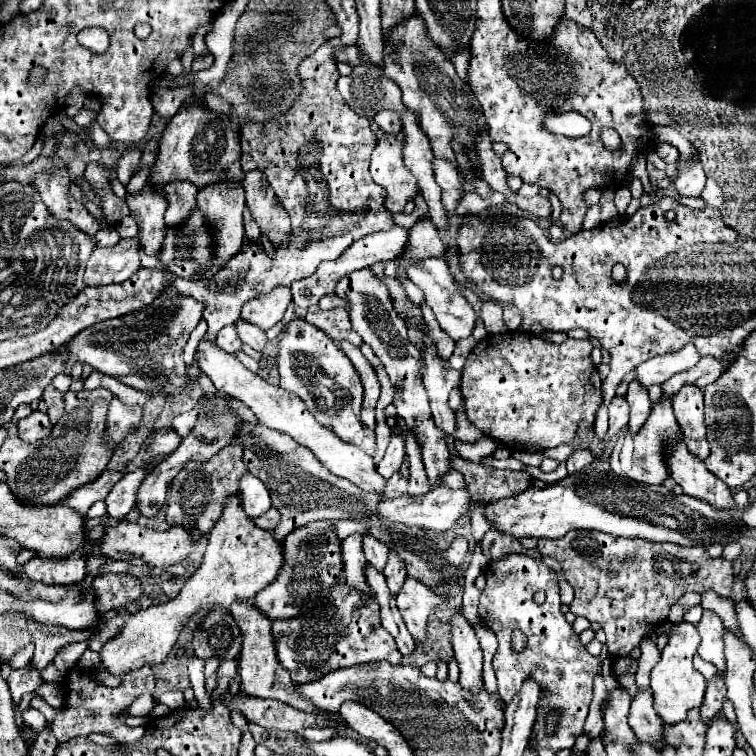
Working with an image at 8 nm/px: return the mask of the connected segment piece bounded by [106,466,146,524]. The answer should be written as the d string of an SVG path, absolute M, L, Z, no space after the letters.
M142 466L142 468L134 470L134 472L126 472L124 478L112 488L112 492L106 498L110 524L118 524L128 516L128 512L132 510L132 506L136 502L138 486L142 484L144 478L146 478L146 468Z

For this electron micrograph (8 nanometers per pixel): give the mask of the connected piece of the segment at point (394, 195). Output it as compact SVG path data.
M402 132L384 134L372 152L370 172L376 184L384 188L384 206L392 214L404 212L406 204L420 196L416 178L404 166Z

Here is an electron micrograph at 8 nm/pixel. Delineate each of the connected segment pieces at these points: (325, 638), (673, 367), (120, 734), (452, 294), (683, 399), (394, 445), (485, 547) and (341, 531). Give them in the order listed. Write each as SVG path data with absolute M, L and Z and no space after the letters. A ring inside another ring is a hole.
M338 584L330 590L326 604L306 612L296 620L274 620L272 622L278 662L290 672L294 684L304 684L320 678L326 672L366 664L376 660L388 660L392 664L402 662L402 654L396 648L394 638L380 624L378 602L364 600L348 584Z
M686 344L678 352L654 356L654 358L642 362L636 368L636 380L642 382L642 386L646 386L646 388L652 384L664 384L672 374L694 368L698 364L698 360L700 360L700 354L698 354L696 346Z
M74 664L70 672L64 676L62 684L62 698L64 704L58 708L56 718L50 724L52 734L58 740L58 746L74 736L88 736L88 734L106 734L112 736L118 744L132 744L142 738L144 734L139 734L139 727L120 727L118 726L118 716L122 710L126 710L140 694L144 692L154 692L154 674L150 666L142 666L138 670L132 670L122 676L122 682L118 688L108 688L94 680L92 674L88 674L80 664Z
M426 258L420 260L412 266L406 268L406 278L412 280L426 298L426 304L432 308L432 312L436 314L436 320L440 322L440 328L452 338L452 340L462 340L468 338L472 334L474 322L476 322L476 314L472 310L472 306L466 302L464 294L458 290L454 278L448 272L448 264L444 258Z
M684 384L674 396L674 414L678 424L682 426L684 438L706 438L706 424L704 424L704 402L702 390L694 384Z
M396 434L396 440L390 440L390 444L386 448L386 454L378 464L378 474L382 474L384 478L390 478L394 472L400 470L400 466L404 462L404 456L406 456L404 440Z
M488 530L482 540L480 540L480 548L482 554L490 560L490 562L498 562L498 558L504 558L506 554L518 554L524 552L524 548L520 546L518 538L502 534L498 530Z
M336 520L334 526L336 526L336 532L338 532L340 540L344 540L346 536L350 536L354 532L360 532L360 534L366 532L366 528L360 522L356 522L356 520Z

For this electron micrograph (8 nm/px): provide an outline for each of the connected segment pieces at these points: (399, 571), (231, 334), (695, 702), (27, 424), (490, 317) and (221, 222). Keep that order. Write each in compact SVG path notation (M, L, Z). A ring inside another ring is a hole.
M390 552L390 558L388 558L388 564L384 568L384 576L388 580L388 588L392 594L398 594L398 590L402 588L404 580L406 580L406 568L404 568L404 562L400 562L396 558L396 552Z
M224 326L218 334L216 334L216 344L222 348L222 350L226 350L226 352L230 352L230 354L234 354L236 350L240 350L242 348L242 342L240 342L240 338L238 338L238 332L236 332L236 326Z
M678 624L672 632L672 636L668 638L666 648L662 650L662 660L652 668L650 674L650 688L654 694L654 710L656 714L662 718L664 724L678 724L688 716L688 710L698 708L702 704L704 692L706 692L706 680L704 676L694 670L692 666L692 656L698 650L698 632L692 624Z
M34 410L26 418L18 420L18 438L24 442L30 442L30 444L46 438L50 434L50 430L52 430L52 424L48 420L48 414L40 412L40 410Z
M484 302L482 320L486 324L488 334L504 334L504 332L508 332L506 322L502 318L502 306L498 306L494 302Z
M216 182L216 184L208 184L206 188L200 188L198 190L198 196L196 196L196 204L198 208L202 210L204 218L214 226L214 262L212 262L212 268L206 272L204 278L210 278L216 274L216 270L226 262L230 260L236 252L240 252L242 244L244 244L244 226L242 226L242 212L246 208L246 202L244 202L244 190L242 186L234 186L232 182Z

